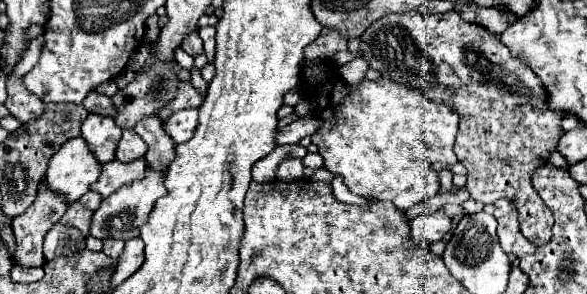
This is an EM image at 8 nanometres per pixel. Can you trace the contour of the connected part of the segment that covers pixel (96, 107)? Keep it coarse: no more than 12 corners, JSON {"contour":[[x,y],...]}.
{"contour":[[96,91],[88,93],[82,105],[90,113],[114,117],[112,99]]}

